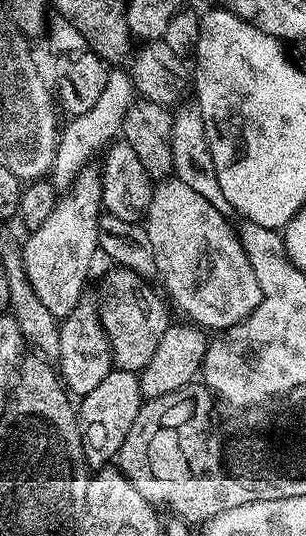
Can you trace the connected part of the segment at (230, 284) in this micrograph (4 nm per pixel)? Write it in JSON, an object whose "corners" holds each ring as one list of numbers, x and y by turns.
{"corners":[[167,177,155,186,150,207,144,216,144,226,149,240,152,241,158,275,166,286,165,294,172,303,174,298,173,306,178,306,189,322,214,333,221,333,244,321,258,308,262,300,256,273,252,273,252,265,244,253,237,230,233,226,230,228,226,218,223,212,216,209,216,205,204,201,204,197,196,193,196,189,184,185,184,181,176,177]]}

